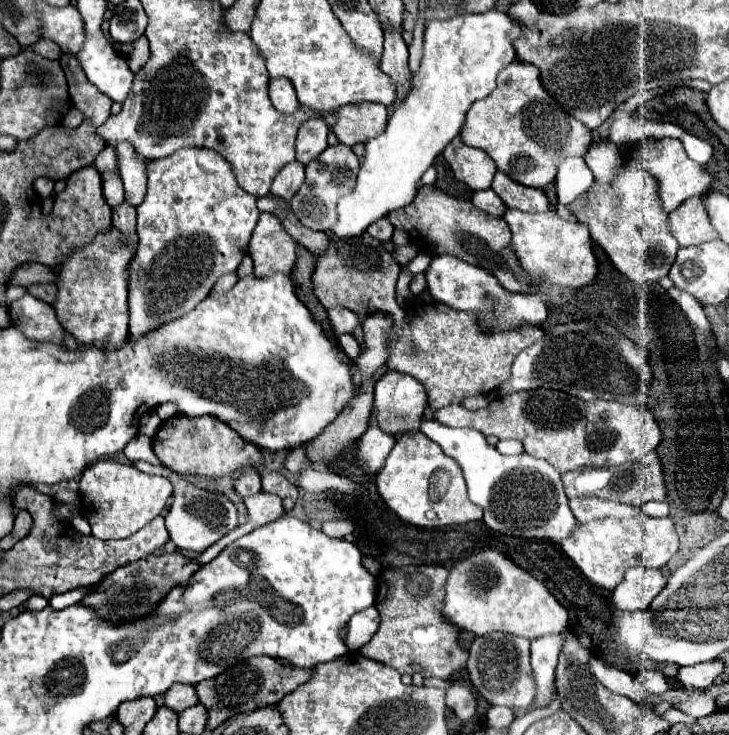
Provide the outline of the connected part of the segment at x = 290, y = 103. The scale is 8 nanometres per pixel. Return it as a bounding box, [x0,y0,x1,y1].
[270,78,300,114]

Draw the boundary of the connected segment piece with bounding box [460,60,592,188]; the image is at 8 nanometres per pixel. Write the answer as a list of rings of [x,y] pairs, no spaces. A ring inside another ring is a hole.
[[[514,60],[498,74],[498,86],[484,100],[476,100],[466,114],[460,134],[466,146],[482,148],[512,180],[546,188],[556,176],[556,162],[566,156],[584,156],[592,144],[590,130],[574,116],[566,114],[544,90],[540,70],[532,64]]]

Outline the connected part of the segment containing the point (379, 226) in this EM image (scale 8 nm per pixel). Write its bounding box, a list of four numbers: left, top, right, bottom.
[366,218,394,242]

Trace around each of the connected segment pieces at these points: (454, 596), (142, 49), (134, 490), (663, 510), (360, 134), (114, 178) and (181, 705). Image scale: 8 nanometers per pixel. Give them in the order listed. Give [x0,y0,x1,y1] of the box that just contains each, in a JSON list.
[[442,548,568,640],[128,35,150,72],[80,460,172,540],[644,502,670,518],[332,104,388,146],[102,174,124,208],[164,684,198,712]]

